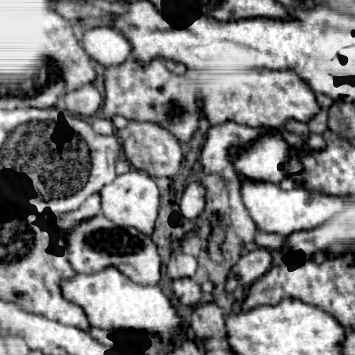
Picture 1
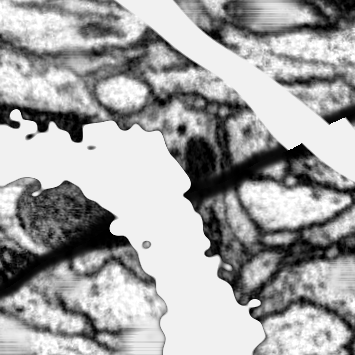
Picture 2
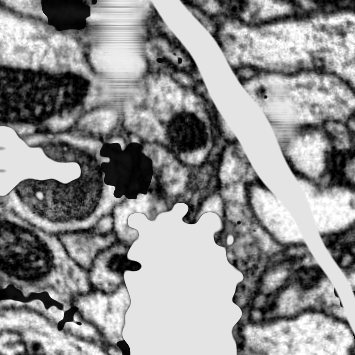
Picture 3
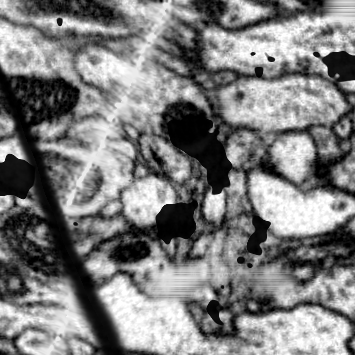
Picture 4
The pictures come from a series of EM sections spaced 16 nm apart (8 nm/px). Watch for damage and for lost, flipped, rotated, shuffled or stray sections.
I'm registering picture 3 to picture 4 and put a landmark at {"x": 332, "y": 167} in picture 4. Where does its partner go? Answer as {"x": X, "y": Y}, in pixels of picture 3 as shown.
{"x": 349, "y": 163}

